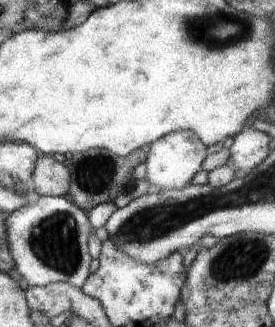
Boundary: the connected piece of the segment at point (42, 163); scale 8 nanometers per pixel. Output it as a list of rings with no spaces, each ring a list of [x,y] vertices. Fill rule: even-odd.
[[[39,155],[32,175],[32,189],[39,196],[64,196],[70,188],[67,167],[51,155]]]

